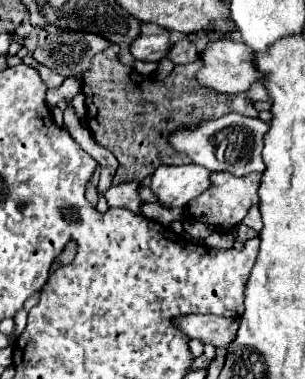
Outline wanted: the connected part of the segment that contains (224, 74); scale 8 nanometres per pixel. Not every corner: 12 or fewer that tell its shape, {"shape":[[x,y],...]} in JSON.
{"shape":[[212,41],[200,51],[198,85],[242,93],[258,79],[250,49]]}

